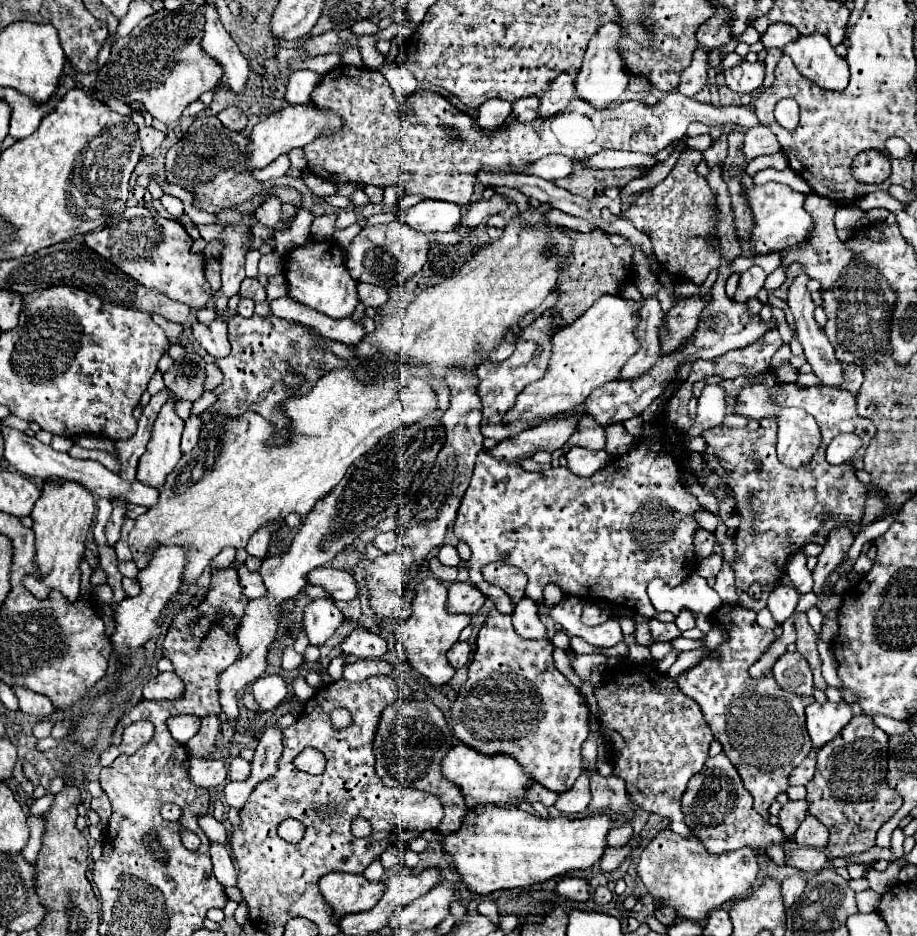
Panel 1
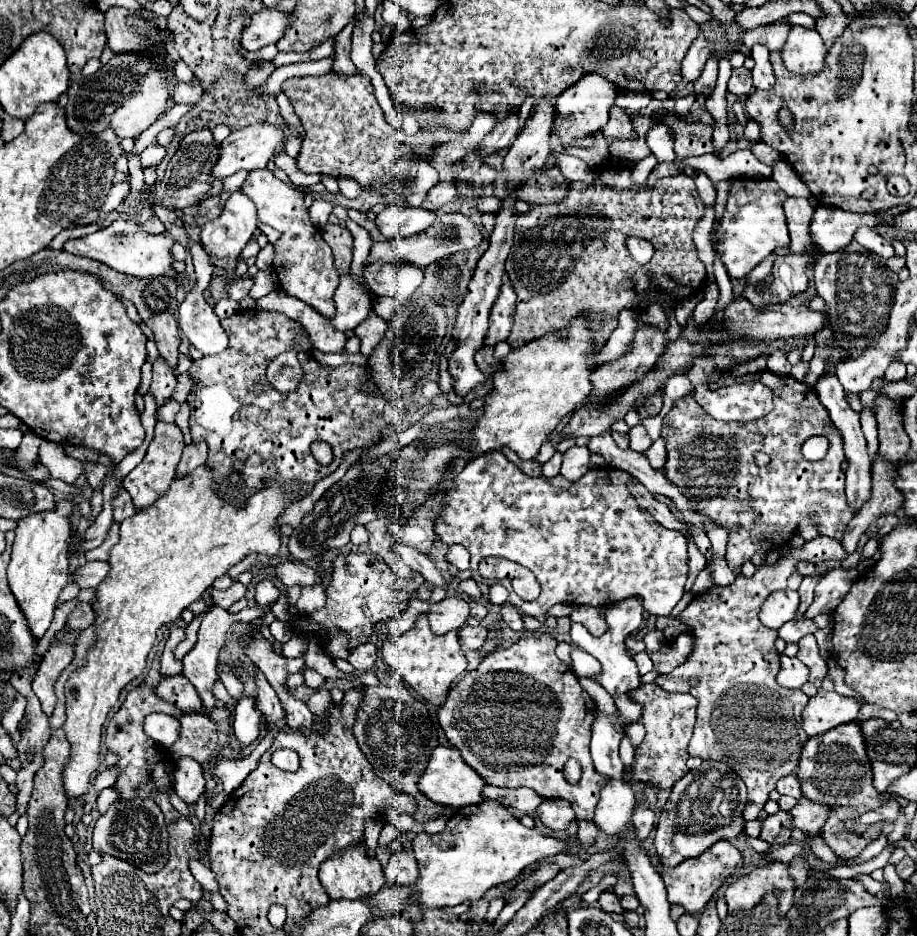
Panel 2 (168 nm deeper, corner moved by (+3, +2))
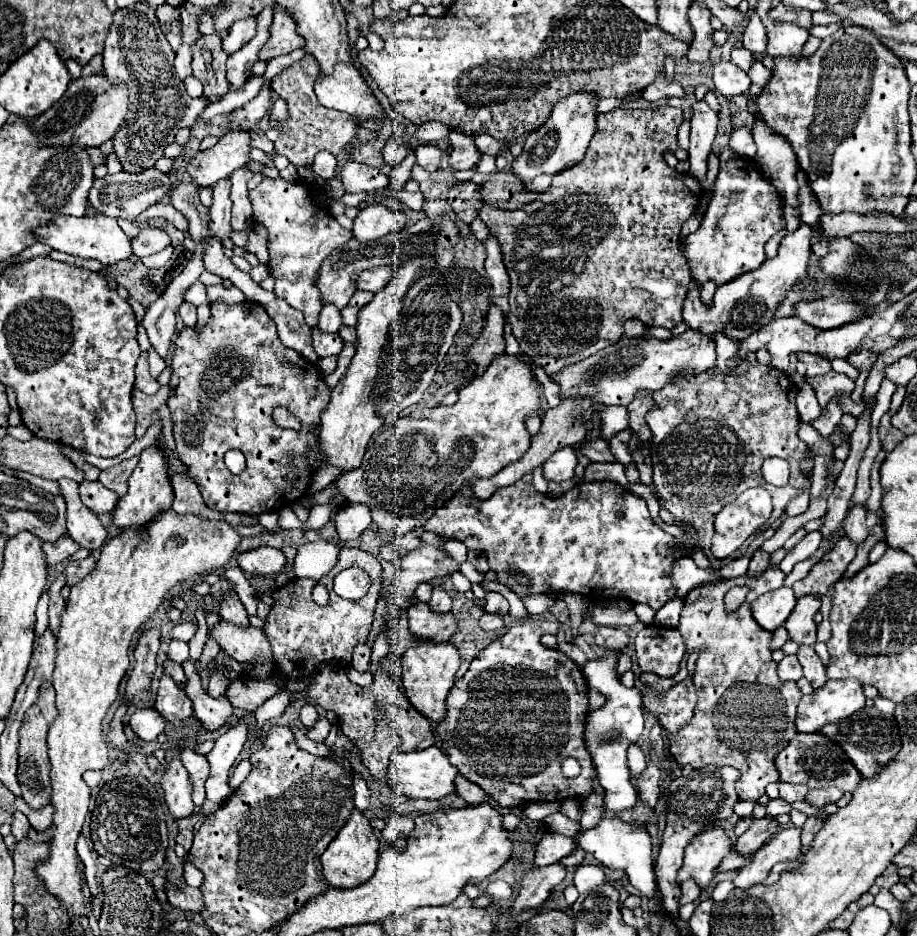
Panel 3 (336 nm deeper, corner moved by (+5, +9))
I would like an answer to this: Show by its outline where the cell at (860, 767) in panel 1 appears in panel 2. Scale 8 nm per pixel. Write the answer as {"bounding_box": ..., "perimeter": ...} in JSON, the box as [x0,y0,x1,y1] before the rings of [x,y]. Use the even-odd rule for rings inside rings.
{"bounding_box":[797,723,901,859],"perimeter":[[[847,723],[843,727],[835,727],[823,735],[809,737],[797,765],[797,777],[801,781],[801,791],[803,797],[811,801],[823,801],[835,807],[831,813],[829,821],[825,823],[821,837],[823,841],[835,851],[835,855],[843,859],[853,859],[857,857],[873,837],[881,833],[881,825],[885,821],[895,821],[901,813],[899,803],[879,803],[879,793],[873,787],[871,781],[871,765],[867,763],[867,751],[865,751],[865,741],[863,733],[859,731],[857,723]],[[865,811],[877,811],[883,815],[881,823],[875,823],[869,827],[869,831],[863,837],[857,837],[853,833],[843,831],[847,819],[855,819]]]}

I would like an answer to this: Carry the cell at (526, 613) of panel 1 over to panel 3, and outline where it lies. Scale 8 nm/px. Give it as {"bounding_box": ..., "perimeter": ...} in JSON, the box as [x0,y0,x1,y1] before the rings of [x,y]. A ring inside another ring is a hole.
{"bounding_box":[485,592,509,616],"perimeter":[[[487,592],[487,598],[485,598],[485,612],[505,616],[505,614],[509,614],[509,602],[507,602],[499,592]]]}

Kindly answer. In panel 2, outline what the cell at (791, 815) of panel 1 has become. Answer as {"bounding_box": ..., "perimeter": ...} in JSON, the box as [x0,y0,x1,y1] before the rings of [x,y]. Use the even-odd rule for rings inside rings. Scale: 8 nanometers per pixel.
{"bounding_box":[759,811,791,845],"perimeter":[[[777,811],[775,815],[767,815],[767,819],[761,821],[759,837],[769,845],[785,845],[791,839],[791,825],[791,813]]]}

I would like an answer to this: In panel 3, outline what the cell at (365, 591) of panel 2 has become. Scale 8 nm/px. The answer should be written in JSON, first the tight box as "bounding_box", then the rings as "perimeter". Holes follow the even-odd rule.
{"bounding_box":[263,548,383,678],"perimeter":[[[341,548],[337,566],[325,574],[319,584],[323,584],[329,590],[329,604],[319,606],[311,598],[311,590],[315,588],[313,580],[291,580],[283,588],[279,588],[273,596],[275,604],[265,620],[263,632],[269,638],[269,644],[273,648],[275,658],[275,670],[285,678],[303,678],[313,674],[321,662],[333,662],[347,666],[351,662],[351,652],[357,644],[363,644],[367,640],[367,634],[371,630],[373,614],[377,600],[381,596],[383,580],[381,580],[381,564],[371,554],[359,548]],[[357,566],[365,570],[371,578],[371,588],[361,600],[345,600],[333,592],[333,578],[345,570]]]}

